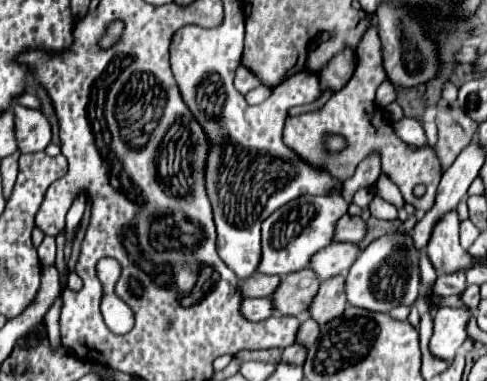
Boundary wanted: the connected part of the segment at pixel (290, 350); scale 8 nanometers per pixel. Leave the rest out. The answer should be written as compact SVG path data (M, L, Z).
M294 344L294 346L288 346L288 348L282 352L282 362L302 364L304 360L306 360L306 348L304 348L304 344Z

